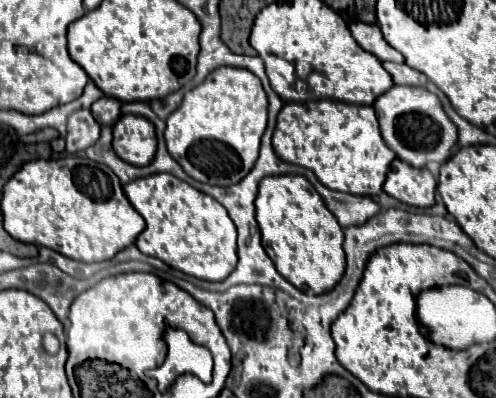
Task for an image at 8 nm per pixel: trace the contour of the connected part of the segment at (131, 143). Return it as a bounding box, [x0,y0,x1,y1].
[114,116,156,166]

